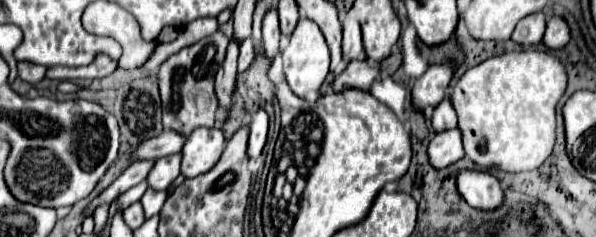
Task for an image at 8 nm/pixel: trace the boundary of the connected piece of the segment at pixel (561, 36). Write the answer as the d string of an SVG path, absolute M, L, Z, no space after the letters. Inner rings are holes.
M558 16L550 18L542 42L544 42L546 48L550 48L550 50L560 50L560 48L564 48L564 46L570 42L568 24L566 24L562 18L558 18Z

